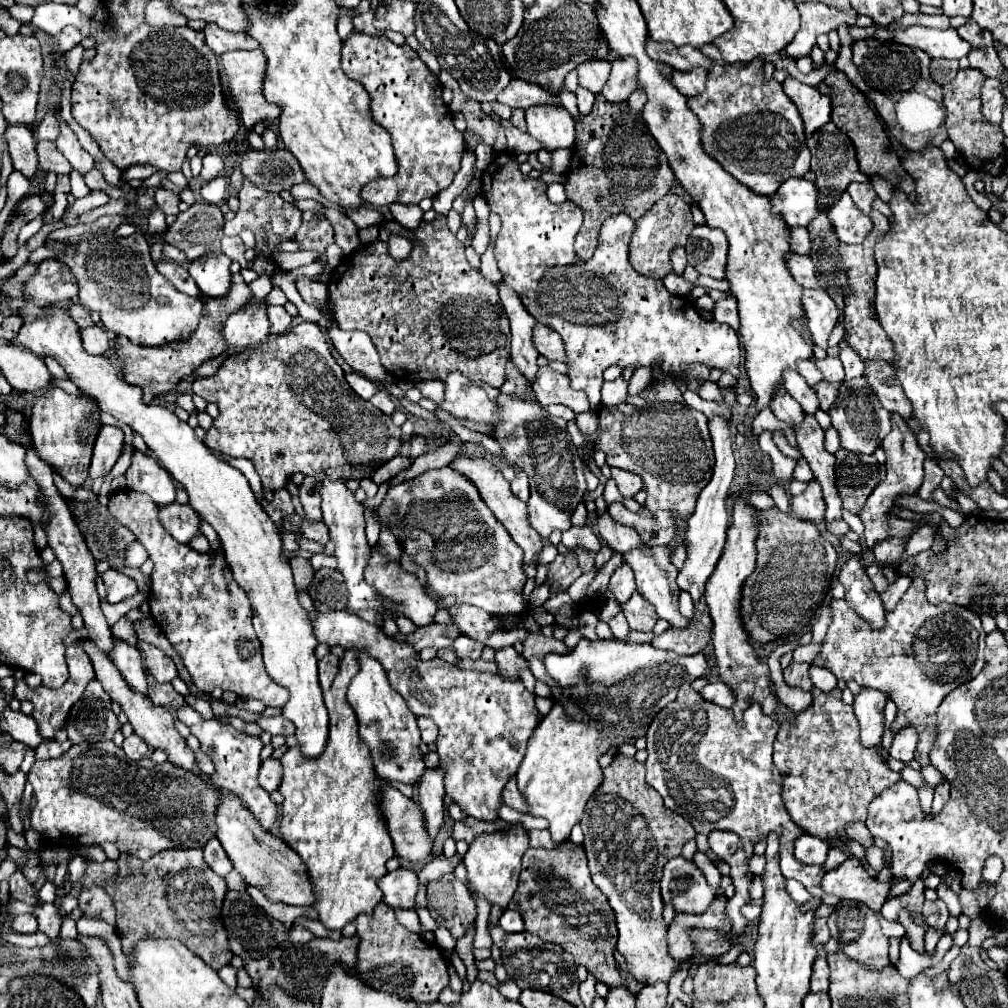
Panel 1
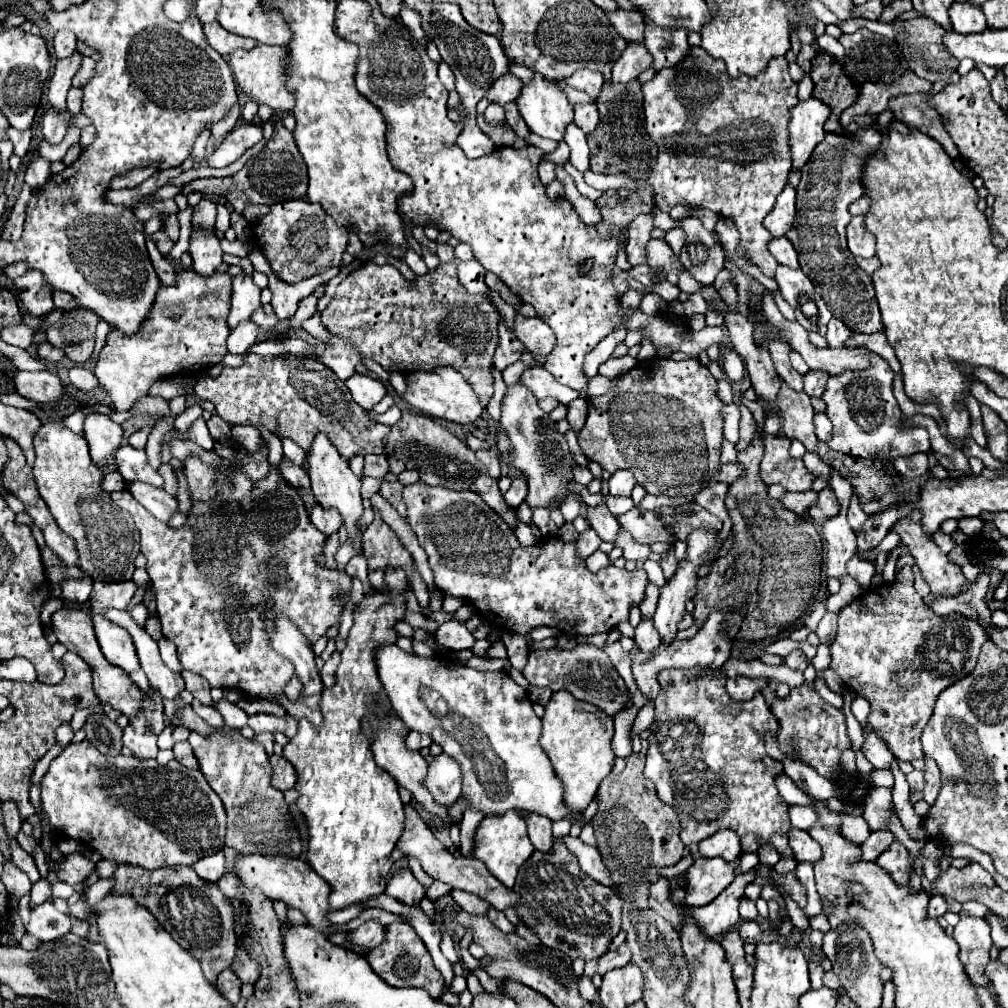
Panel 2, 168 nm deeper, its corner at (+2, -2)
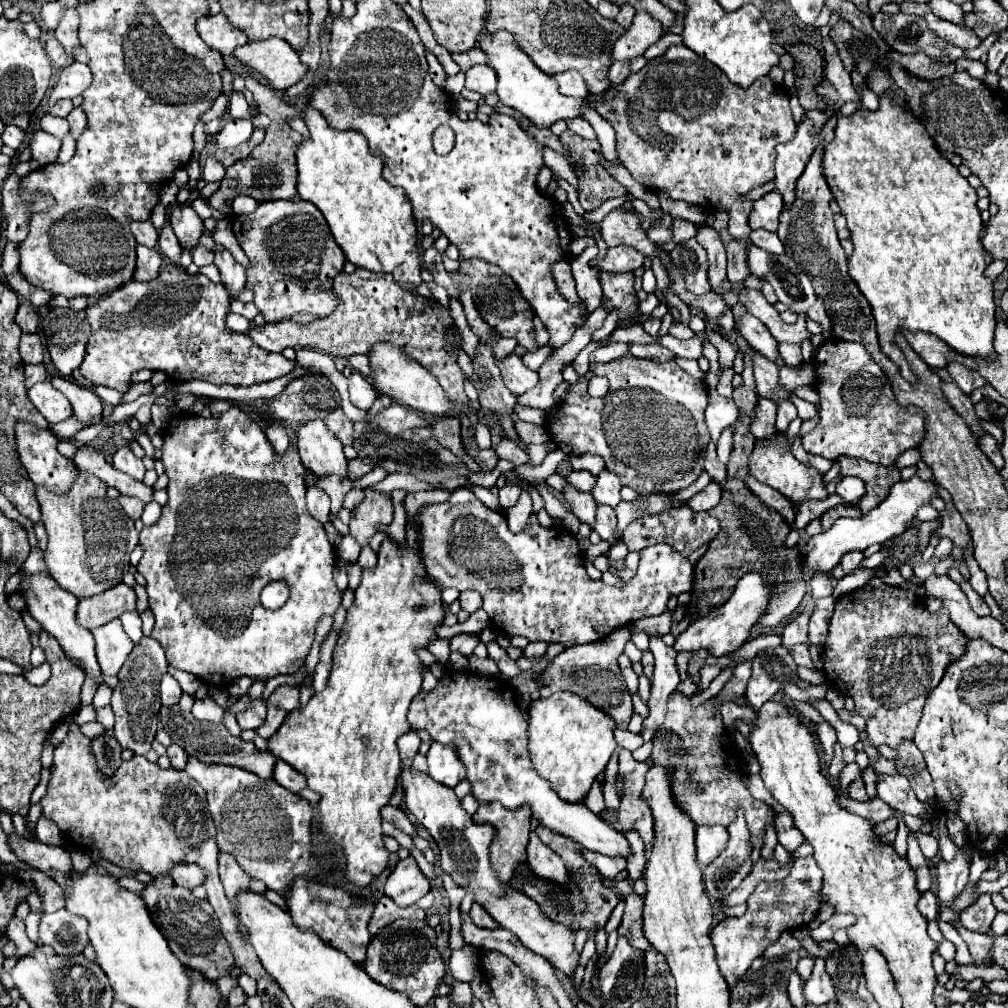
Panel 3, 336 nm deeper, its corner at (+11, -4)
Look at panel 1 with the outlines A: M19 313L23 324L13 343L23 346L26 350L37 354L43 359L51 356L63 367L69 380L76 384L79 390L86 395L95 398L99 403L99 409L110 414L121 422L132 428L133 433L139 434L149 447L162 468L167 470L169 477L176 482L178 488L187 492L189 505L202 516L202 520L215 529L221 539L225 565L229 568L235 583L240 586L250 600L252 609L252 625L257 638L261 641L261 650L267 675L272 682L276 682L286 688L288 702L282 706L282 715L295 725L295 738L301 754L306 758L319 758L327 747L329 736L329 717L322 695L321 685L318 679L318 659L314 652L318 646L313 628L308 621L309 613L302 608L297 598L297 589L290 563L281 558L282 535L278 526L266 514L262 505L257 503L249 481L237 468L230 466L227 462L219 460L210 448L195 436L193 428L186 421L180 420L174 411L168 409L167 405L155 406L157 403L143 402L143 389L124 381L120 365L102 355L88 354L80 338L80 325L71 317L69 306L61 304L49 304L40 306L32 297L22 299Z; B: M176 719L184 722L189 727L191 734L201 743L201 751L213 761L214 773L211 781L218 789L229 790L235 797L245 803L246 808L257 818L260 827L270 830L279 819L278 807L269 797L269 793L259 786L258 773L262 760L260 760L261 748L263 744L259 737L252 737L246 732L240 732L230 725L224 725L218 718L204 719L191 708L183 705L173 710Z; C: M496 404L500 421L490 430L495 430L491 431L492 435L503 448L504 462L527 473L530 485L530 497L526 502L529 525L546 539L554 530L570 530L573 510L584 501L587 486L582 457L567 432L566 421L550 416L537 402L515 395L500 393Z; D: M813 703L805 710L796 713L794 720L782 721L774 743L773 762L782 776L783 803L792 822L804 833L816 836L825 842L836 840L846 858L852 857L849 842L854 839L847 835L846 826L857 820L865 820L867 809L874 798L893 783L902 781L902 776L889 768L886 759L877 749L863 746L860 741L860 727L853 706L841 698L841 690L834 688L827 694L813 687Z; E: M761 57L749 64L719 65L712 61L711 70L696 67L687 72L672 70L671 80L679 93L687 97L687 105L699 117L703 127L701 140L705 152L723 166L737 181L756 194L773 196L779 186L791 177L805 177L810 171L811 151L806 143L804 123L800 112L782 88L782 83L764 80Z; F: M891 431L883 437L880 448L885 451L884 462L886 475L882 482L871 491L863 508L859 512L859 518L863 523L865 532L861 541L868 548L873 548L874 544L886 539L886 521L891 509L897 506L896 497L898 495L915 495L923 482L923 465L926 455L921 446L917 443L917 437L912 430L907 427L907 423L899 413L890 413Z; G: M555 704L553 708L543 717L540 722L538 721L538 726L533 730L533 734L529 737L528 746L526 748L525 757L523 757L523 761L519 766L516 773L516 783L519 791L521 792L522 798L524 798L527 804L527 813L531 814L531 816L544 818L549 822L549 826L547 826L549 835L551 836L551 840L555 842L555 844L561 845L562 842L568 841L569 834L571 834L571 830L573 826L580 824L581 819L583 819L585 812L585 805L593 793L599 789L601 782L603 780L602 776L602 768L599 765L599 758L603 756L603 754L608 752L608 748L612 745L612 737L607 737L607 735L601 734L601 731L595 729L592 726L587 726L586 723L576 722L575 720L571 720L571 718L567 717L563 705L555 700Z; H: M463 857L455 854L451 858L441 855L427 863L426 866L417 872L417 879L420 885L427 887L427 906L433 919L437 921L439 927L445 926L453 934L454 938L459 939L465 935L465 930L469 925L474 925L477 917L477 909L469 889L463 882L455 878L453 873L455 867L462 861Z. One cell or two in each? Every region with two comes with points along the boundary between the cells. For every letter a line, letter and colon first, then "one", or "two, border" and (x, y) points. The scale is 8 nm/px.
A: one
B: one
C: one
D: one
E: two, border (708, 71), (704, 90), (697, 96), (687, 98)
F: one
G: one
H: two, border (452, 872), (447, 871), (443, 873), (431, 880), (426, 886)

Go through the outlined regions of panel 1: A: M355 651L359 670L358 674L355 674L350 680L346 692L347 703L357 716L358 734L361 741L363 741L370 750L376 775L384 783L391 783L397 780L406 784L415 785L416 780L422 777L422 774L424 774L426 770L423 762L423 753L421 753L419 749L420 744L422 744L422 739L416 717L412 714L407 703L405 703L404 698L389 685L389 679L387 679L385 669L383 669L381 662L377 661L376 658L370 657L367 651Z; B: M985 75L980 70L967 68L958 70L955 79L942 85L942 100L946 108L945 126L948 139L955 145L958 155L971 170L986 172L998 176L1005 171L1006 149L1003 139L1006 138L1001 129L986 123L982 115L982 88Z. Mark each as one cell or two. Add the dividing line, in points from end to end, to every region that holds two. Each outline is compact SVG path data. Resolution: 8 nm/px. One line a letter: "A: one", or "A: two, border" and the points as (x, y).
A: one
B: one

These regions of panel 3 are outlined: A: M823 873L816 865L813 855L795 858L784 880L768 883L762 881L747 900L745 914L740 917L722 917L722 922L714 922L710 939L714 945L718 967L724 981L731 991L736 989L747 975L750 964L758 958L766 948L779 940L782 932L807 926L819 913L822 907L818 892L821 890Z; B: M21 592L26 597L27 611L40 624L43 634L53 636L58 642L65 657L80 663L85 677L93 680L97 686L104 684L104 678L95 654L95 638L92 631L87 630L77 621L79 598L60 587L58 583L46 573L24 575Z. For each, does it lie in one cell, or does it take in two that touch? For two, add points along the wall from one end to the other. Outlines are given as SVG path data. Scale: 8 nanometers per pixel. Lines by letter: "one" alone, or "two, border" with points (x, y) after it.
A: one
B: one

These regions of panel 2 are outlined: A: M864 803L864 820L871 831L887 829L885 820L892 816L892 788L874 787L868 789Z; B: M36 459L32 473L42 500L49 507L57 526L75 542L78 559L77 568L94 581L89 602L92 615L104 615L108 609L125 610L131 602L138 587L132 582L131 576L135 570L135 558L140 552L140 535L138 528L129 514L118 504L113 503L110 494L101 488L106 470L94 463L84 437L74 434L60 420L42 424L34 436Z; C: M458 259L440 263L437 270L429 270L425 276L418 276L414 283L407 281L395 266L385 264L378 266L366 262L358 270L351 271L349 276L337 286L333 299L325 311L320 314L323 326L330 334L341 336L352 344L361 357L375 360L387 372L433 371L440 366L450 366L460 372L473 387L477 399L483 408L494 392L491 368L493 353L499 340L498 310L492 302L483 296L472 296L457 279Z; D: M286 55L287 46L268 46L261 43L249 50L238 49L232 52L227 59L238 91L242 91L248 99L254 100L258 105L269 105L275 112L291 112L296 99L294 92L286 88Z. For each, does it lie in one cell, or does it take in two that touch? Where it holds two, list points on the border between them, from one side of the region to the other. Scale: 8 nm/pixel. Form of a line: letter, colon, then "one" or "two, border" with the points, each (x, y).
A: one
B: two, border (130, 580), (112, 581), (94, 581)
C: one
D: one

